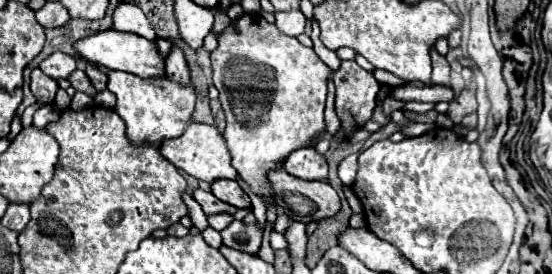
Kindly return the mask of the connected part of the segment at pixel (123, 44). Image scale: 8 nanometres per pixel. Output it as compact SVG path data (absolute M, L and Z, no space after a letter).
M116 29L100 31L100 33L94 33L94 35L86 37L86 39L80 39L80 43L76 43L76 49L80 51L80 55L86 61L108 67L108 69L114 69L114 71L126 71L126 73L138 75L142 79L166 77L164 55L160 55L156 43L148 41L144 37L136 37L134 33L120 33Z

